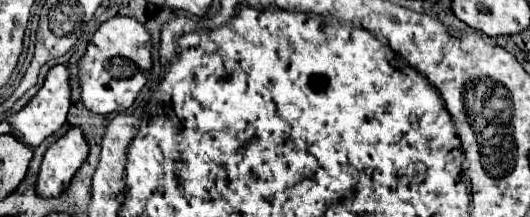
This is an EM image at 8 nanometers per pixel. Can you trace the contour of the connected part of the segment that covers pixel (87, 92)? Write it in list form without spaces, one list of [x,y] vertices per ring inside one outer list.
[[[112,17],[104,21],[86,45],[78,61],[80,99],[86,109],[94,113],[122,113],[126,111],[146,83],[146,71],[152,67],[150,33],[136,19]]]

